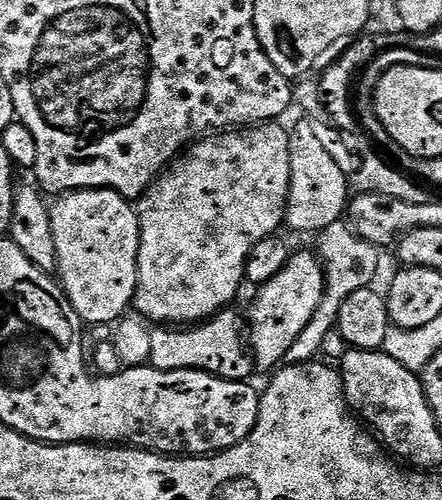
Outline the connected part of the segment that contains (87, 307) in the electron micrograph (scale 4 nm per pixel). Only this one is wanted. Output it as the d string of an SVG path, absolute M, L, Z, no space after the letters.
M90 188L79 192L69 192L61 195L60 200L54 204L54 215L52 216L52 237L56 240L56 258L58 261L58 280L62 285L68 301L74 306L74 310L79 314L85 325L108 324L119 321L133 307L136 299L136 287L140 284L140 217L137 209L132 208L127 199L120 193L112 191L111 188Z

